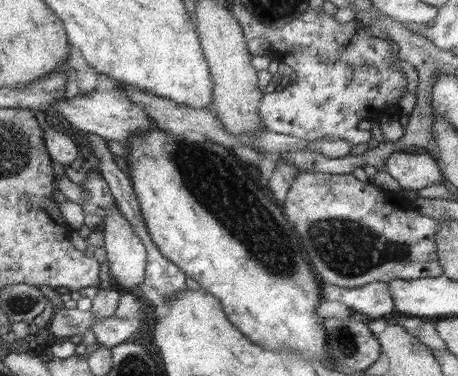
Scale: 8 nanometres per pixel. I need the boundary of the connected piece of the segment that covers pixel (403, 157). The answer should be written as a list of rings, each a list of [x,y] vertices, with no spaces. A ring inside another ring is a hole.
[[[396,150],[389,152],[390,155],[384,160],[385,170],[393,180],[397,181],[401,188],[416,191],[425,188],[425,186],[431,186],[431,184],[442,184],[442,172],[429,151],[421,154]]]

